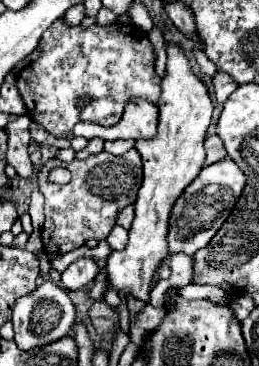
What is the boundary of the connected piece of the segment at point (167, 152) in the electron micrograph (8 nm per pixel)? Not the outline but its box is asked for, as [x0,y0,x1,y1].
[107,46,213,302]

